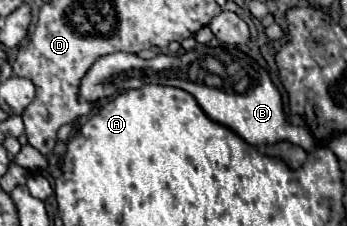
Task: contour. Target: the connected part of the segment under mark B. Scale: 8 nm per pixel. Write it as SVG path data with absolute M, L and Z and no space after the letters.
M197 44L195 50L189 50L185 54L159 54L151 60L143 60L127 52L113 52L95 60L95 64L87 70L87 76L83 76L79 84L79 100L103 102L113 98L117 90L141 88L145 84L175 86L193 94L211 120L229 126L251 146L287 140L307 152L316 148L314 137L307 127L287 122L281 94L269 78L267 70L263 70L251 56L243 54L237 48L213 48Z

